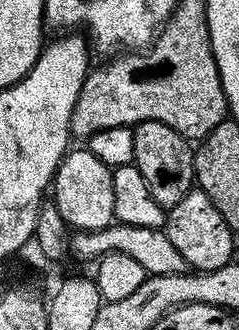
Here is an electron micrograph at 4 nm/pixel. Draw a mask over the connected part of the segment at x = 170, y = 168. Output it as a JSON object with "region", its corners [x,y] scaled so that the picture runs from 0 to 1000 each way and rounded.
{"region":[[[590,370],[548,388],[556,406],[556,491],[573,515],[590,515],[623,588],[640,588],[657,624],[720,630],[791,588],[816,558],[816,464],[803,427],[741,406],[724,382],[690,382],[690,370]]]}

